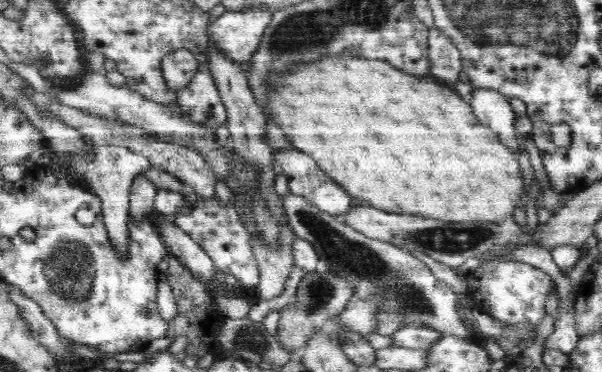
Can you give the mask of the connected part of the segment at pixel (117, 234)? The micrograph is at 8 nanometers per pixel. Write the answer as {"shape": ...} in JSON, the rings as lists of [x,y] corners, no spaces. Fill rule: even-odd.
{"shape":[[[106,144],[94,146],[82,160],[80,156],[70,156],[70,167],[83,179],[83,185],[91,189],[101,201],[103,222],[118,255],[126,255],[129,246],[128,219],[130,219],[130,192],[134,179],[153,167],[150,160],[124,146]]]}

